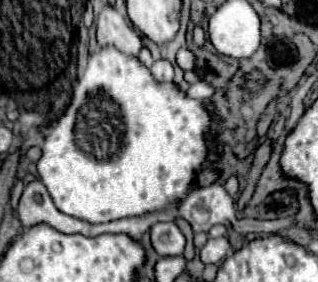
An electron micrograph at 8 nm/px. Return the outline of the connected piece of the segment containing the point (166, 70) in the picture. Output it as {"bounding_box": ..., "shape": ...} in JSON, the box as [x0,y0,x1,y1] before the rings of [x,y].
{"bounding_box":[151,59,173,83],"shape":[[[159,59],[151,67],[151,75],[153,79],[157,79],[157,83],[169,83],[173,81],[173,65],[165,59]]]}

